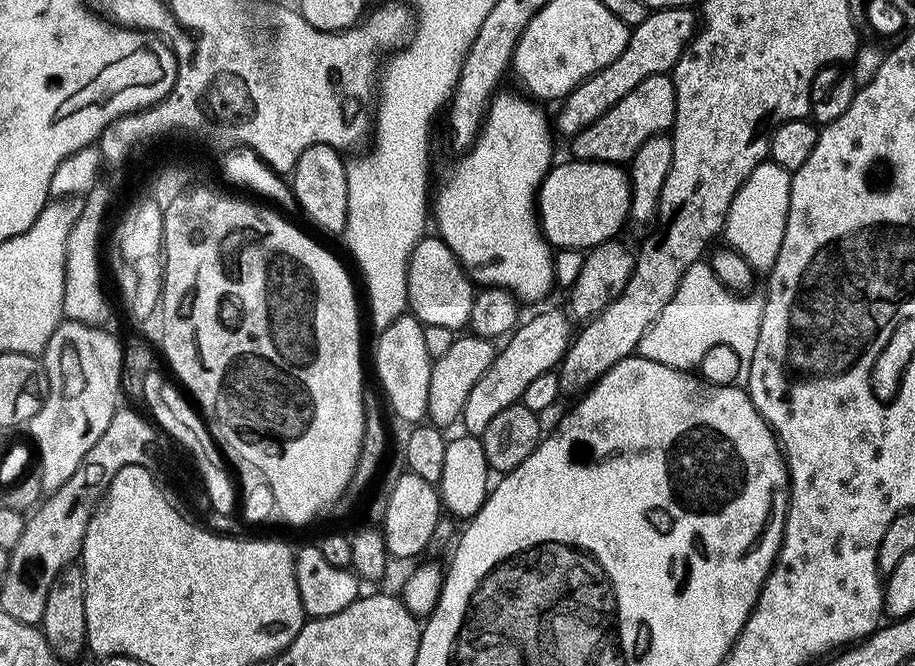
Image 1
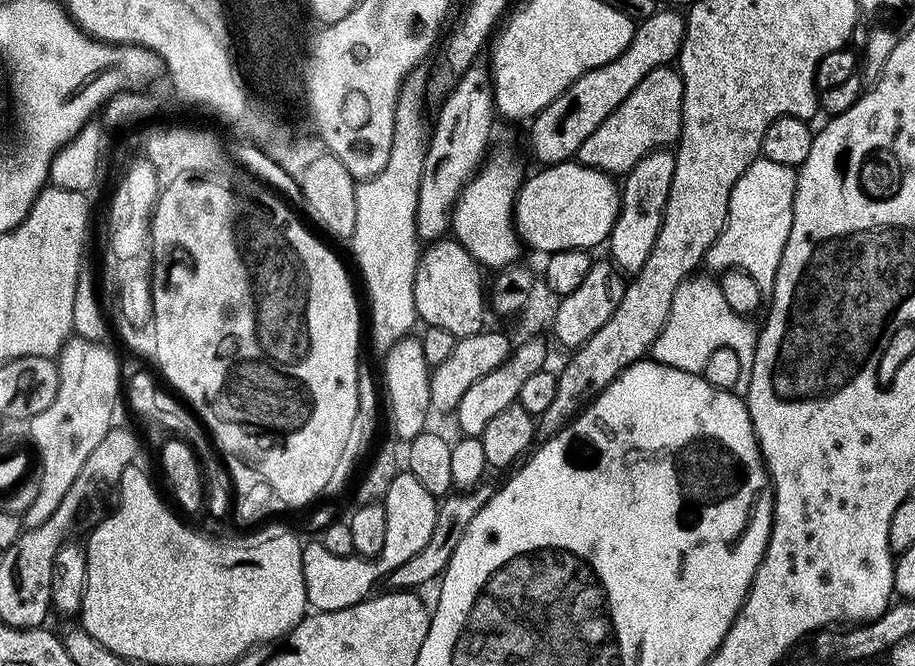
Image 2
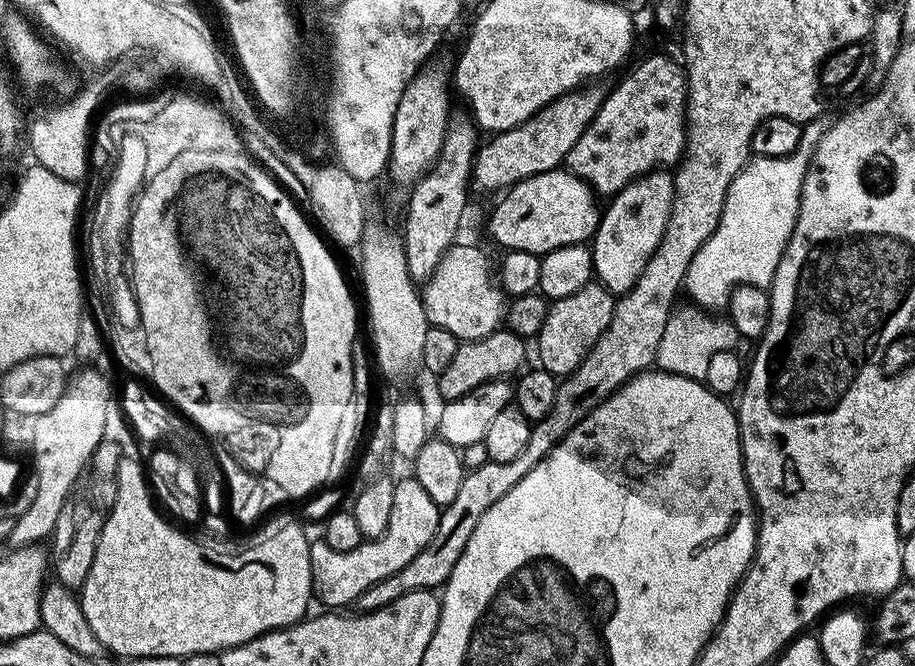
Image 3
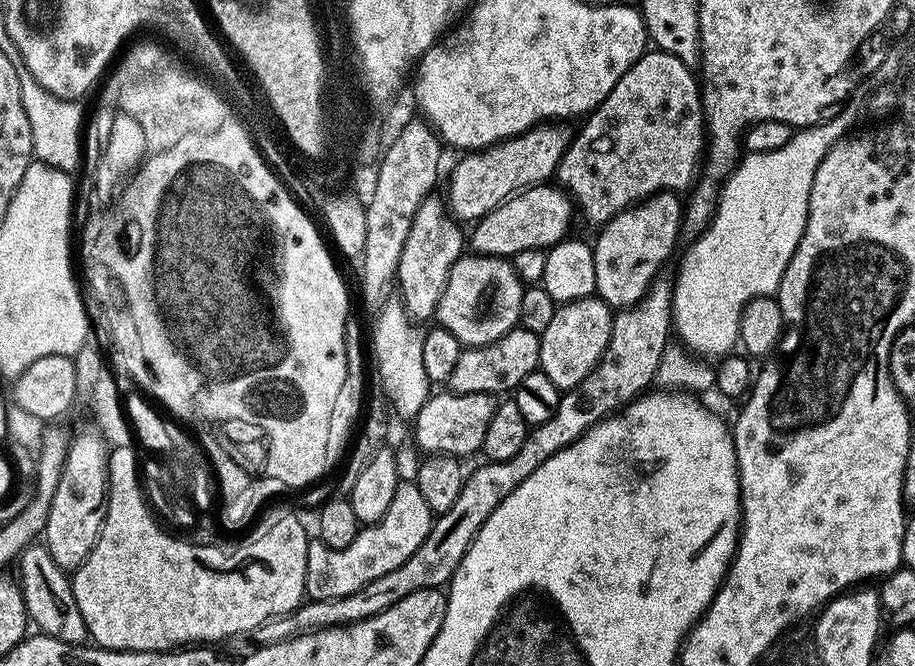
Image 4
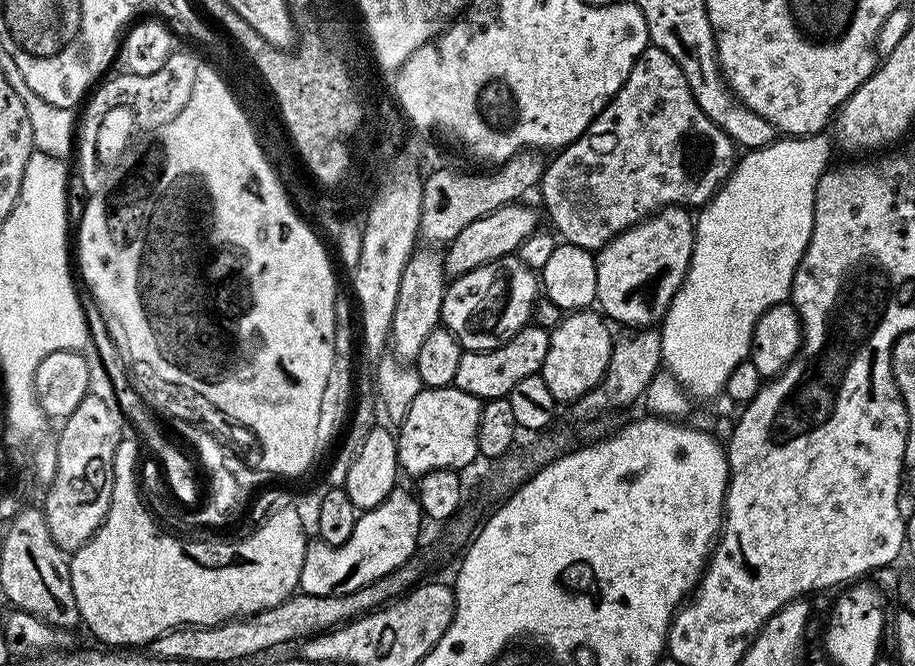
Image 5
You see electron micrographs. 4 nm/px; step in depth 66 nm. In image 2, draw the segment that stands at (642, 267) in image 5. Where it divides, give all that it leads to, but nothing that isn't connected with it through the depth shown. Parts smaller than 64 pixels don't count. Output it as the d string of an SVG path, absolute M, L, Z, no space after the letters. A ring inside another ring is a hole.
M655 148L653 152L645 154L634 167L631 172L623 177L622 187L620 188L620 213L614 222L612 232L606 241L606 248L609 248L610 259L621 272L625 274L635 274L639 272L640 267L646 262L646 258L650 258L650 250L654 246L660 227L664 222L664 211L666 210L666 202L670 198L670 186L674 182L674 166L676 165L675 151L668 148Z

